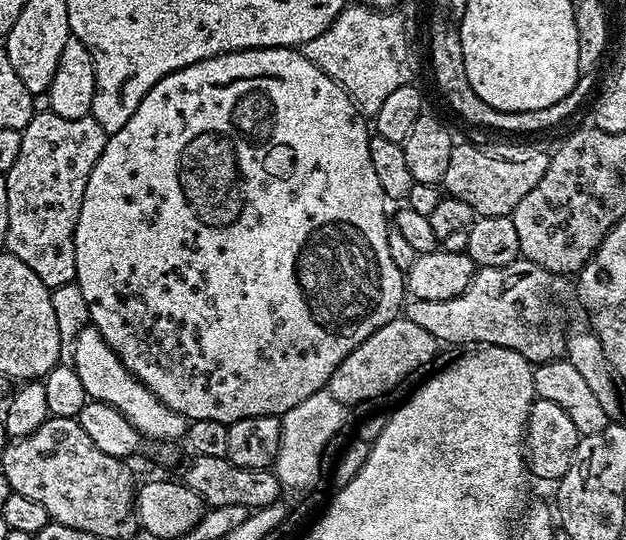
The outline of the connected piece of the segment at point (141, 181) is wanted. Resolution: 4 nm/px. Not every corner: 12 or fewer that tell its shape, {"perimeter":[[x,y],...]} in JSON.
{"perimeter":[[305,52],[164,75],[74,228],[187,422],[399,316],[367,118]]}

